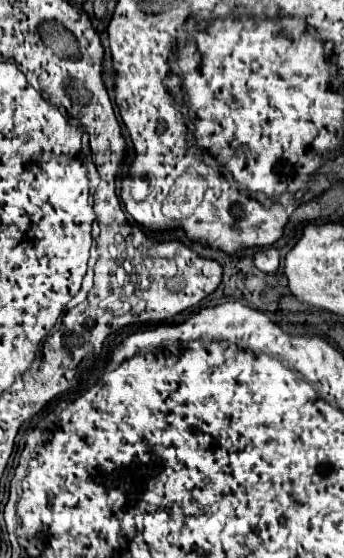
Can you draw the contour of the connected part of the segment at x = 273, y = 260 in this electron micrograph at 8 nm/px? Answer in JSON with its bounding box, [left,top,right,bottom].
[254,248,280,274]

